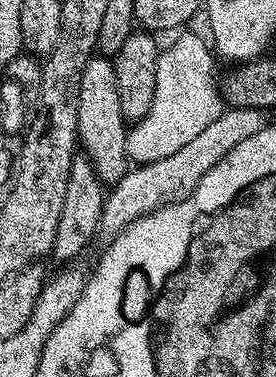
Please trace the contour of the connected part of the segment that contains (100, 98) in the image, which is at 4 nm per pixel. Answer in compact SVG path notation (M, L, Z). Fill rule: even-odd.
M91 56L80 74L80 106L78 107L78 143L90 159L103 185L113 186L124 178L128 170L126 133L128 122L120 110L120 89L116 87L116 70L111 57Z

